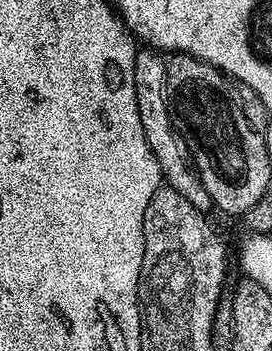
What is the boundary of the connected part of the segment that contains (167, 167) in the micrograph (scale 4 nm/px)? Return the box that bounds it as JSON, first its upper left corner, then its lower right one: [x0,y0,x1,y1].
[132,47,212,211]

